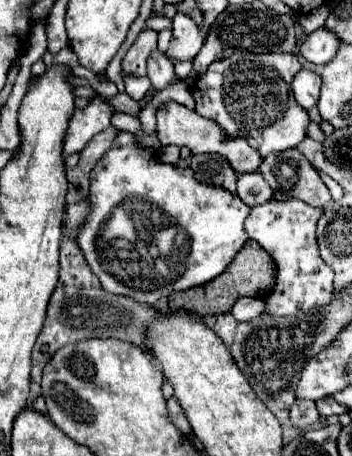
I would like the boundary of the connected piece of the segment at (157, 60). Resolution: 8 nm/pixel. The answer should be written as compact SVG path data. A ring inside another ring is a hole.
M154 51L148 57L148 79L152 81L152 87L156 91L162 91L164 87L170 87L170 85L180 81L180 79L176 79L174 65L160 51Z

